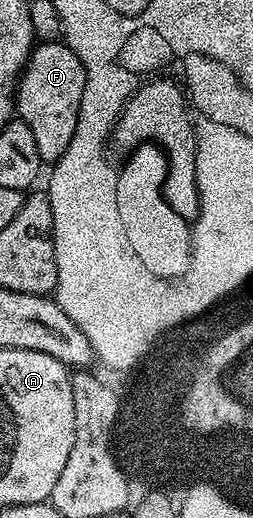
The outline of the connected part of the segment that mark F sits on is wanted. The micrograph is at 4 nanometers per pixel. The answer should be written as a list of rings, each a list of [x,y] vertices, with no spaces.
[[[61,40],[44,41],[35,44],[22,75],[18,79],[16,90],[16,113],[28,127],[32,127],[32,136],[36,139],[36,147],[40,150],[43,162],[53,163],[68,151],[68,143],[72,143],[72,135],[76,135],[76,119],[80,111],[80,99],[84,99],[84,83],[86,72],[80,59]]]

